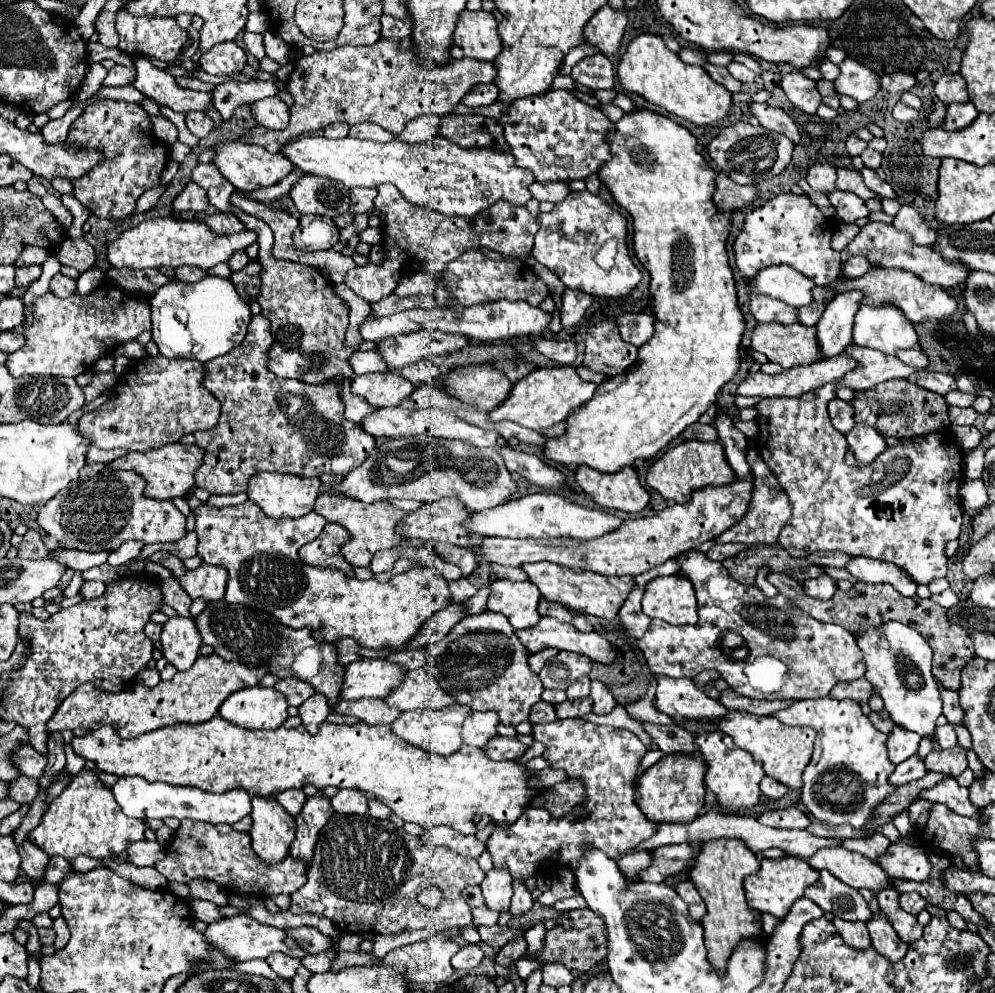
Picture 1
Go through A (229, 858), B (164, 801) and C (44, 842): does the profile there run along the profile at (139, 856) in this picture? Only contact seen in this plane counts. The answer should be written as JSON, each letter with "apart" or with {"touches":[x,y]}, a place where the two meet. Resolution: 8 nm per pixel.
{"A":{"touches":[162,858]},"B":"apart","C":{"touches":[132,842]}}

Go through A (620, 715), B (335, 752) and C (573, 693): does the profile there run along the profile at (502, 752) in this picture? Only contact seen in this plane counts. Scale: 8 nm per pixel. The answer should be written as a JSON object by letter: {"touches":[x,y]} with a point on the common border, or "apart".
{"A":"apart","B":{"touches":[495,759]},"C":"apart"}

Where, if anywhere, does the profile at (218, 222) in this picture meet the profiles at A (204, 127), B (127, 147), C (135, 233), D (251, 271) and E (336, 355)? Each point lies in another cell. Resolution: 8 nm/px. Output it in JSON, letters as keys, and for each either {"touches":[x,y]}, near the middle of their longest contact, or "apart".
{"A":"apart","B":"apart","C":{"touches":[221,233]},"D":"apart","E":{"touches":[238,219]}}

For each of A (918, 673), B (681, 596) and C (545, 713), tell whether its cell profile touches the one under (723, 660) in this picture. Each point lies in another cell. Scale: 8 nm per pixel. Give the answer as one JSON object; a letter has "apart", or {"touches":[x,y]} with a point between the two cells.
{"A":{"touches":[862,655]},"B":{"touches":[697,608]},"C":"apart"}

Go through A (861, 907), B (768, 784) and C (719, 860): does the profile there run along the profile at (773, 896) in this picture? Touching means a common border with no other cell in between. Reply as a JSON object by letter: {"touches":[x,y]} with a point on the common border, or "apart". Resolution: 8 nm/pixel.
{"A":{"touches":[812,884]},"B":"apart","C":{"touches":[744,889]}}

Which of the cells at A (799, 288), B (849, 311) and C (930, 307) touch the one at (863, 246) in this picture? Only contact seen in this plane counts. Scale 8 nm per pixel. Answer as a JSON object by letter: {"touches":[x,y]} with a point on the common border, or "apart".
{"A":"apart","B":"apart","C":{"touches":[914,275]}}

